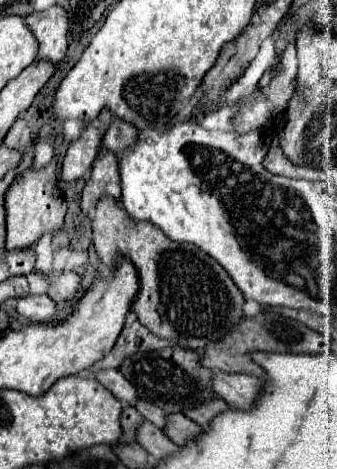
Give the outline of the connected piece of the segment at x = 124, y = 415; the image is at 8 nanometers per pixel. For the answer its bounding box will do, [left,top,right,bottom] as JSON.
[121,406,143,442]

